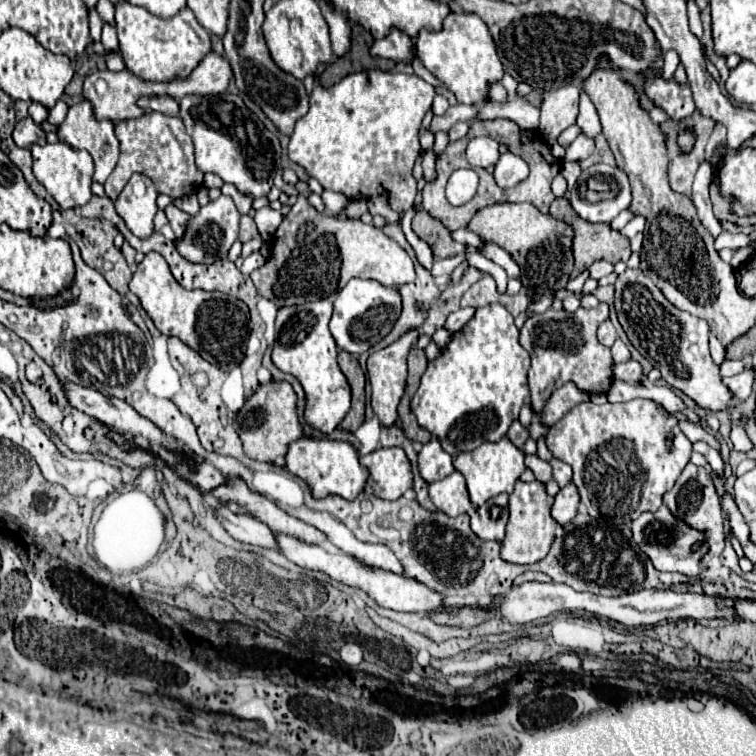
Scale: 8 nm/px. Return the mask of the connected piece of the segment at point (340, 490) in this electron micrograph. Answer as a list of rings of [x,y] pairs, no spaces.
[[[301,437],[293,443],[289,443],[287,451],[287,465],[285,469],[305,481],[311,489],[311,495],[315,499],[323,499],[327,495],[339,495],[347,501],[353,501],[365,485],[367,469],[359,463],[357,449],[347,441],[331,441],[331,439],[307,439]]]

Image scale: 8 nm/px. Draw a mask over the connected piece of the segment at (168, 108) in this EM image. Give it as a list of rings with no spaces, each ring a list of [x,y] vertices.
[[[141,97],[139,105],[143,109],[151,109],[151,111],[159,111],[165,115],[179,117],[179,103],[171,97]]]

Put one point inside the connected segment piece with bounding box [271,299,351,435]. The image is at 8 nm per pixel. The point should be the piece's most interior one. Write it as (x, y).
(304, 347)

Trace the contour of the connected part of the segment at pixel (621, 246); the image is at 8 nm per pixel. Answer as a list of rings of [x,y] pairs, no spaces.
[[[555,199],[551,203],[551,209],[549,209],[549,215],[551,217],[557,217],[559,221],[565,221],[567,225],[573,227],[573,257],[575,257],[575,271],[573,275],[581,273],[583,269],[587,269],[591,263],[595,261],[609,261],[609,263],[617,263],[617,261],[627,261],[629,255],[631,255],[631,249],[629,249],[629,239],[623,237],[619,231],[613,231],[609,229],[609,225],[605,223],[589,223],[589,221],[583,221],[581,217],[577,217],[577,213],[573,213],[573,207],[569,205],[567,199]]]

